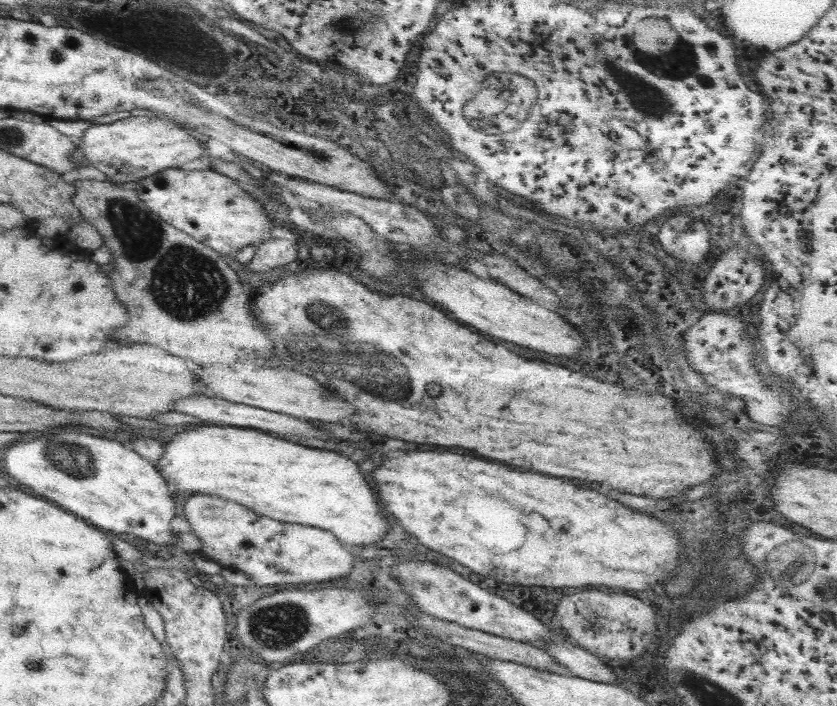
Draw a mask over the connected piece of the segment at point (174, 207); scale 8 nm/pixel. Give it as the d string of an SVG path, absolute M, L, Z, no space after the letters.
M167 168L152 176L136 181L137 197L146 203L164 222L199 240L202 244L212 248L220 254L235 254L250 244L263 244L272 239L272 230L279 225L275 214L269 218L262 209L262 205L240 187L240 182L222 175L212 169L184 171L179 168Z

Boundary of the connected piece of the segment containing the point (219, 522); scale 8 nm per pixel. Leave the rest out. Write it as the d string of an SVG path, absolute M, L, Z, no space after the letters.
M206 493L188 496L183 514L202 543L201 551L209 559L223 568L248 575L258 586L326 582L346 576L357 566L354 552L350 552L334 534L311 525L284 523L260 516L219 496Z

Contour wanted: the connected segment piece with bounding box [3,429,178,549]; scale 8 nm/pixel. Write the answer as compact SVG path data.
M72 430L44 432L32 435L28 442L18 441L4 450L3 467L19 484L28 486L36 494L44 496L54 505L83 518L92 527L113 534L127 534L135 542L156 544L162 548L175 547L178 536L172 532L170 523L176 518L176 504L170 495L172 488L165 478L154 470L154 466L143 460L134 450L128 450L122 443L108 437L96 437Z

